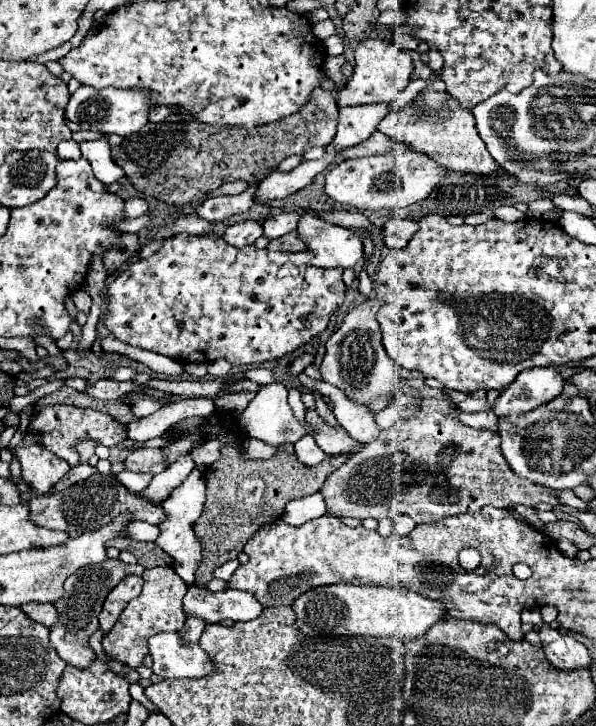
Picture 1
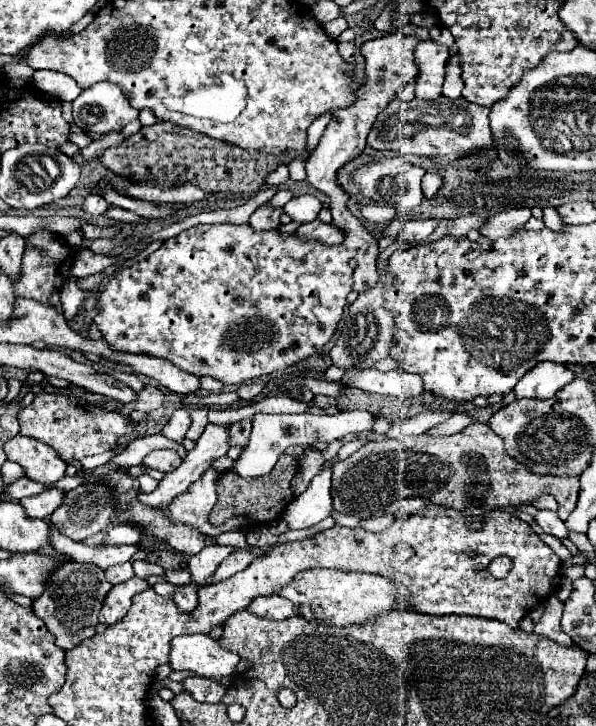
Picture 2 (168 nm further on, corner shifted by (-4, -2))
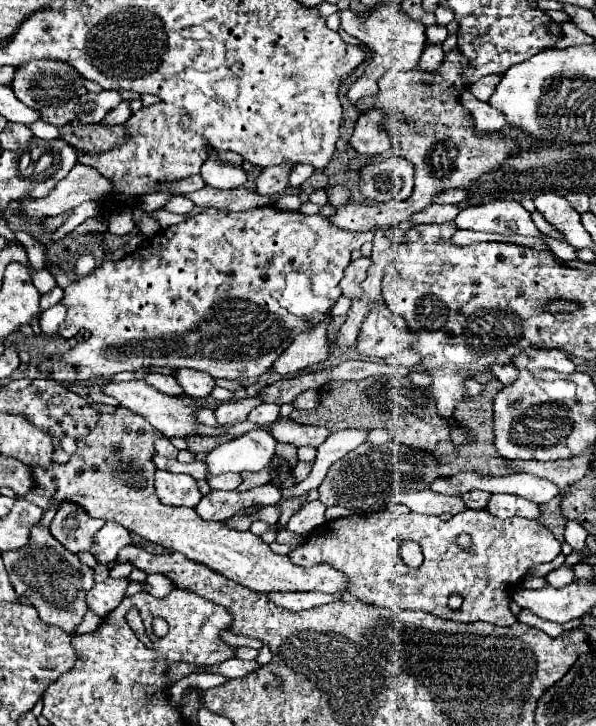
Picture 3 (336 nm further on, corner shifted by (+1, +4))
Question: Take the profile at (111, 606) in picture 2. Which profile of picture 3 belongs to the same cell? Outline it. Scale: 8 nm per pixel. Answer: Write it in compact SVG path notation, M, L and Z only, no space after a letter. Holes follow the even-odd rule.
M107 578L105 582L95 584L87 594L89 610L105 618L121 604L127 586L129 586L129 578Z

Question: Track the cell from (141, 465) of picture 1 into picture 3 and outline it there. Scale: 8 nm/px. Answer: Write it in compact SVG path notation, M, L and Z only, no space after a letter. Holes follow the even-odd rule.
M159 438L155 442L155 452L165 458L177 458L177 454L179 454L179 450L169 442L169 438Z

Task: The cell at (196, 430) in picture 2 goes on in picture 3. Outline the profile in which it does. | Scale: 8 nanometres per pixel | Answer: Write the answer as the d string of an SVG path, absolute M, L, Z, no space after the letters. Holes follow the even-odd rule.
M119 406L113 414L99 414L97 426L89 436L77 442L77 452L67 464L53 464L49 470L33 468L33 478L39 488L29 492L25 498L43 510L47 510L51 496L57 502L77 502L89 512L89 516L113 520L129 532L181 552L255 592L347 592L347 576L329 564L311 568L297 566L287 556L271 552L271 548L251 532L227 528L223 522L207 522L197 516L195 508L161 504L153 488L155 466L151 462L155 454L153 442L157 438L161 438L159 430L123 406Z

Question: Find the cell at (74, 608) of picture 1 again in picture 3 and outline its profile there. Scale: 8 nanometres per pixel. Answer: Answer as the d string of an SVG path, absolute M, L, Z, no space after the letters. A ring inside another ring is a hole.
M41 522L37 526L33 526L33 534L29 538L29 544L23 546L23 548L17 548L17 550L9 550L3 554L3 560L5 560L5 566L9 566L9 578L11 578L11 584L15 588L15 592L23 598L27 598L39 612L39 618L45 622L45 624L53 624L53 626L59 626L63 632L67 634L75 634L75 628L81 624L83 616L87 614L87 602L85 602L85 596L87 592L93 588L95 580L93 580L93 568L83 564L75 554L71 554L69 550L65 550L61 546L61 542L57 542L49 528L41 526Z

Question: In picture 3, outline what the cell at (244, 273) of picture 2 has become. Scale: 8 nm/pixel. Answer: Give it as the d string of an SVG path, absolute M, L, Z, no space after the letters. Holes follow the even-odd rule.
M275 206L245 212L209 208L161 232L163 234L147 238L123 260L103 262L91 274L73 282L61 266L49 266L57 284L65 288L63 302L69 306L69 314L59 326L58 334L70 339L83 328L91 332L91 336L63 356L43 358L39 368L47 378L67 386L75 380L89 380L99 374L109 378L123 370L141 370L147 366L193 368L207 372L213 378L227 380L261 376L293 344L297 334L313 330L331 314L331 308L341 294L339 280L351 260L351 252L375 238L375 230L337 230L335 226L329 226L321 214L303 216L299 212L283 212ZM291 274L301 274L303 286L291 286L291 302L287 310L285 292Z

